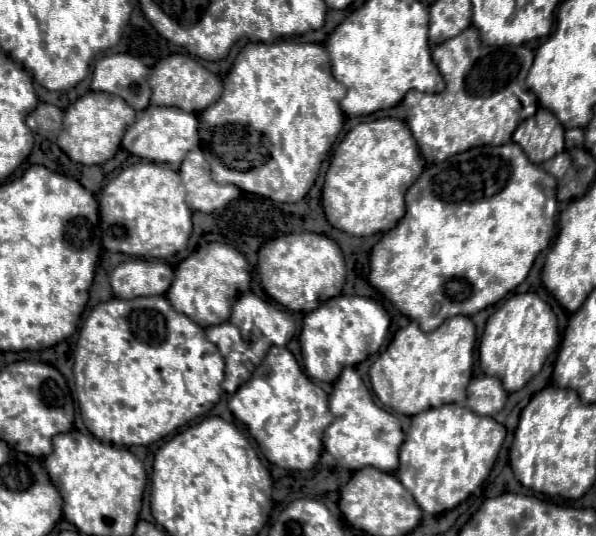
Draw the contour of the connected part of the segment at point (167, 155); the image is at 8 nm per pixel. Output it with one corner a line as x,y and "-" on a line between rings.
151,105
145,111
135,111
135,123
123,135
123,147
141,159
179,167
179,163
185,159
189,151
199,149
197,115
181,111
177,107
159,107
159,105

